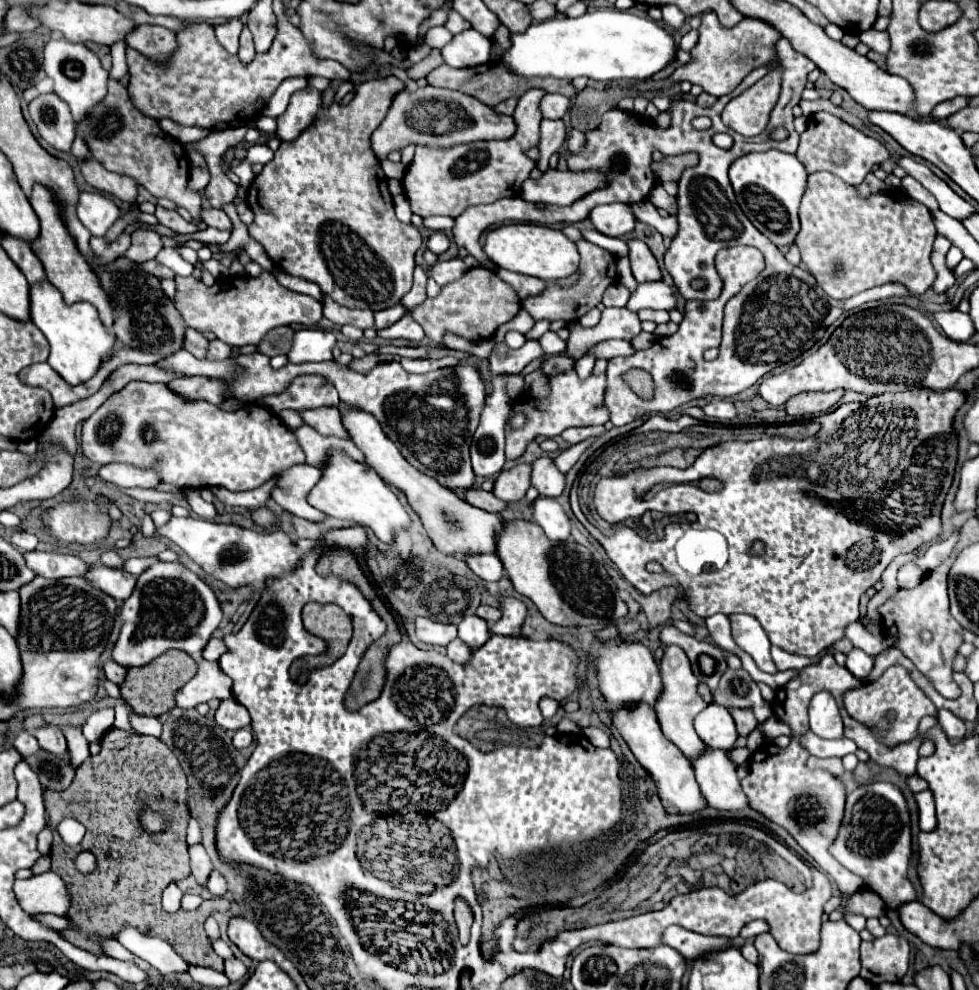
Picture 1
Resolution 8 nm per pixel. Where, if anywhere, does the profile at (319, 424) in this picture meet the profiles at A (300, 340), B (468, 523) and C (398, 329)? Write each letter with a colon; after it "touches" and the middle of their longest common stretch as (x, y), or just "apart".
A: apart
B: touches (341, 422)
C: apart

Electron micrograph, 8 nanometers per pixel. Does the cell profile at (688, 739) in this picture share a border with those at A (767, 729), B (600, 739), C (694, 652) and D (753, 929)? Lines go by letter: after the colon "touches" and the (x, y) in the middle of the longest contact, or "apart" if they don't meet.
A: apart
B: apart
C: touches (687, 658)
D: apart

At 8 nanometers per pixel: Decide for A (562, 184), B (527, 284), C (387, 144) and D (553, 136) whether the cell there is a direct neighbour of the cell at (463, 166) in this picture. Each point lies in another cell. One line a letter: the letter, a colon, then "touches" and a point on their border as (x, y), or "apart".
A: touches (522, 184)
B: apart
C: touches (474, 141)
D: touches (539, 132)

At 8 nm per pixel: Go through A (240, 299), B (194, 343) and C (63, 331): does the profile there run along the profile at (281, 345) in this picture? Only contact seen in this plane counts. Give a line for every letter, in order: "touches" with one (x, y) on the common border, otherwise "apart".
A: touches (271, 329)
B: apart
C: apart

